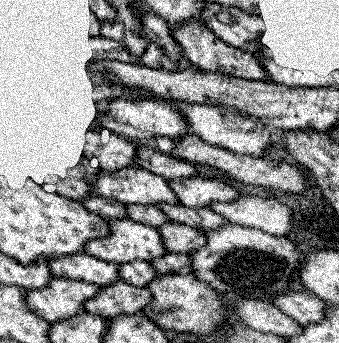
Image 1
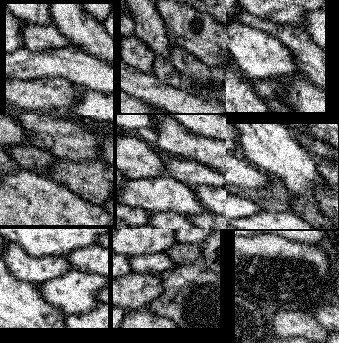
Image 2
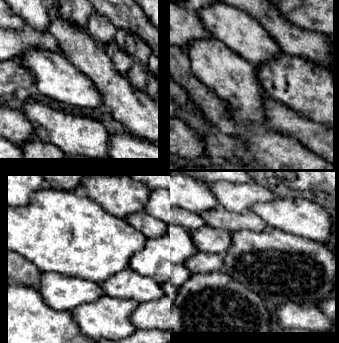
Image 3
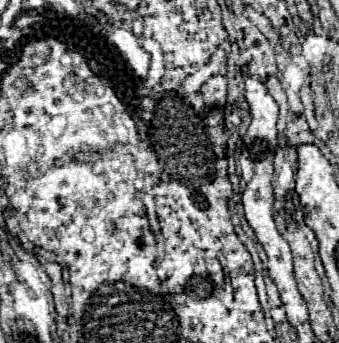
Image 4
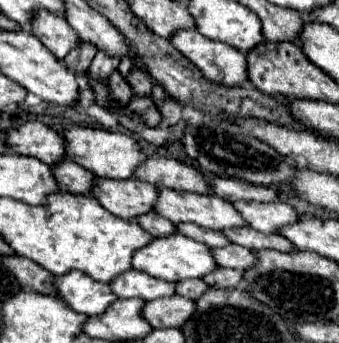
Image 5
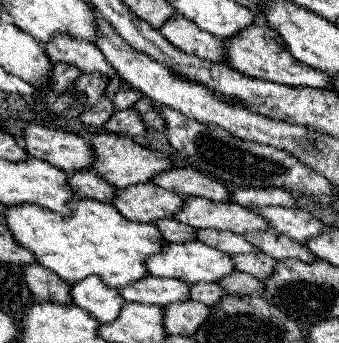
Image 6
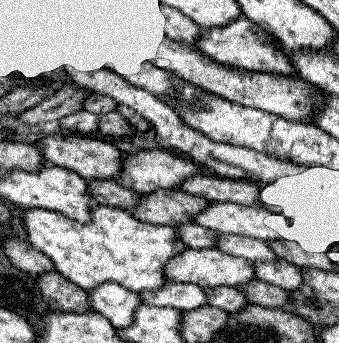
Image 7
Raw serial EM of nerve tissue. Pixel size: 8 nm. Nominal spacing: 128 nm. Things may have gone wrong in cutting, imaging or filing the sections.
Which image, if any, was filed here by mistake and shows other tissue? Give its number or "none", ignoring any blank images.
4

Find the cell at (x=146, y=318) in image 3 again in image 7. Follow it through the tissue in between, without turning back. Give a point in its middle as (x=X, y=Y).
(x=200, y=327)

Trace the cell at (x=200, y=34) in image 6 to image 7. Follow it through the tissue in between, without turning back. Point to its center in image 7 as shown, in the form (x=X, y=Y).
(x=174, y=24)

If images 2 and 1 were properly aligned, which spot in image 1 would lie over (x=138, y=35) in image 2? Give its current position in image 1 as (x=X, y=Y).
(x=130, y=37)

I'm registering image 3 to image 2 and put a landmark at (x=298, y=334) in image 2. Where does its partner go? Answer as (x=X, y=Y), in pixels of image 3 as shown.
(x=284, y=321)

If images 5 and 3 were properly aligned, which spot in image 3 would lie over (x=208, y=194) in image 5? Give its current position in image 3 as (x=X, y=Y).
(x=203, y=183)

